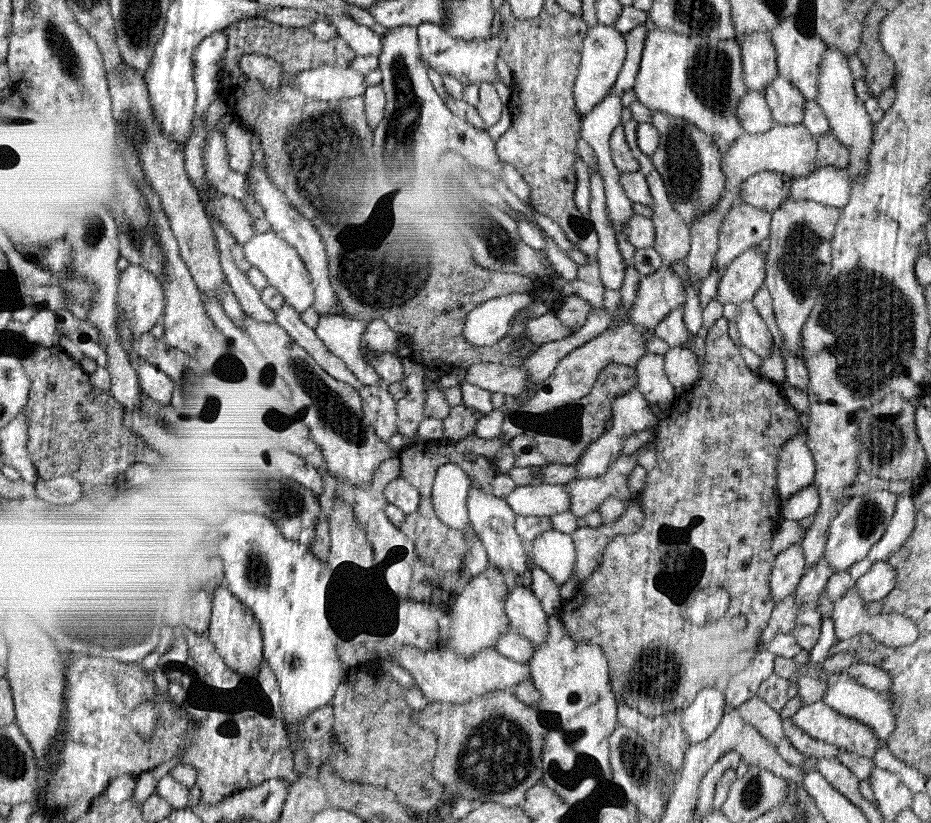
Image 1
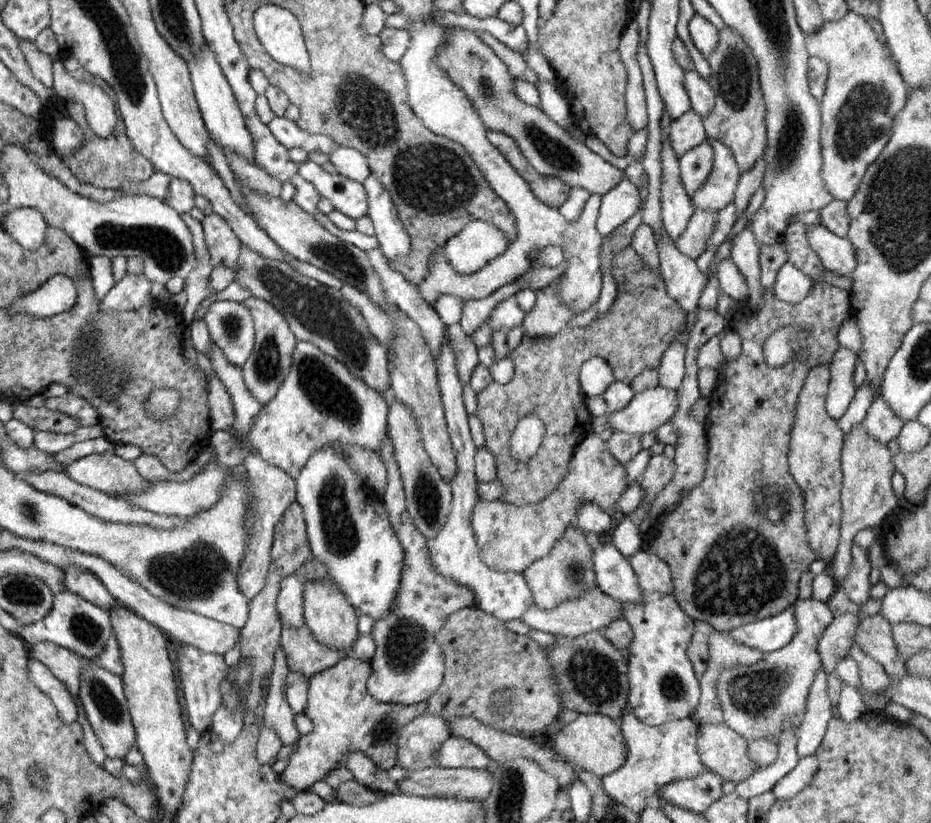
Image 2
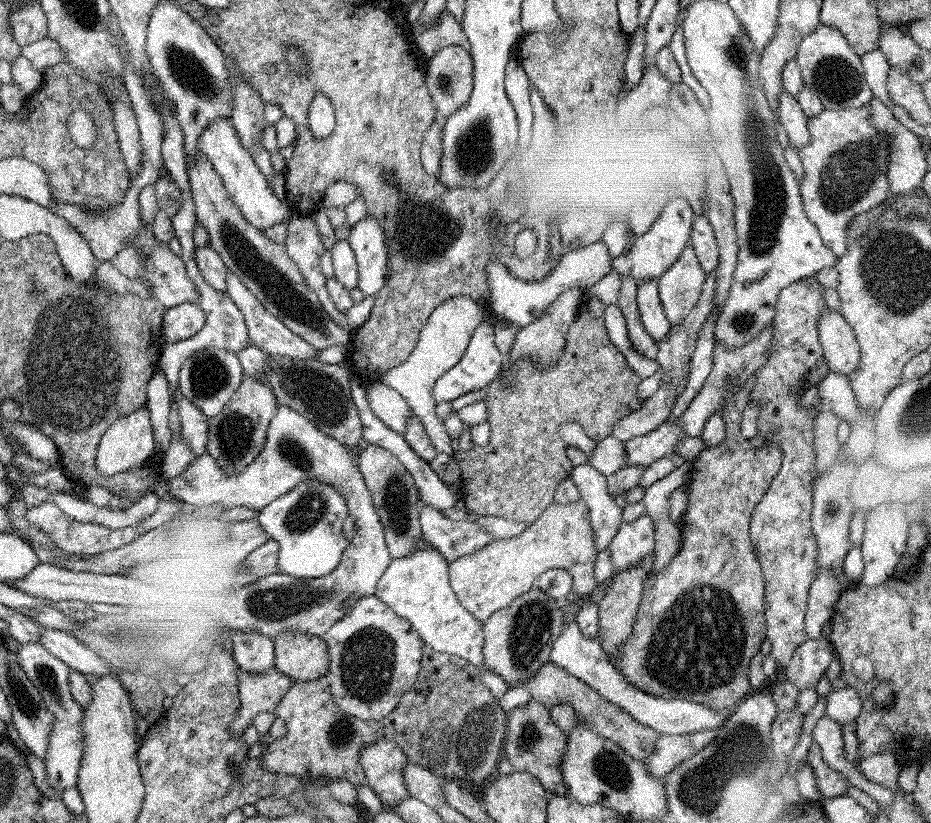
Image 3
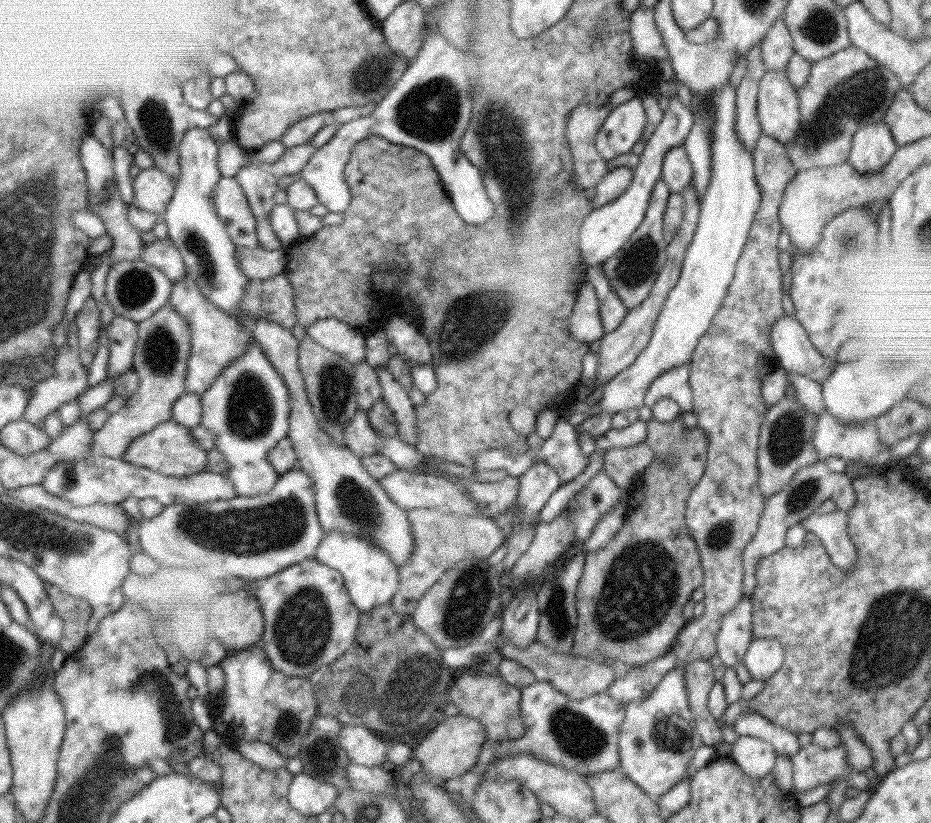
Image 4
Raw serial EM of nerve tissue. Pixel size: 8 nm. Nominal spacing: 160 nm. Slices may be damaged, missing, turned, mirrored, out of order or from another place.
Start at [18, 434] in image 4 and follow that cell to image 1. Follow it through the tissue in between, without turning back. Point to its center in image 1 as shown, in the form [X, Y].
[7, 488]

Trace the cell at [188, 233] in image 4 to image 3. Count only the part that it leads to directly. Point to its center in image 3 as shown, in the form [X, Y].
[248, 187]

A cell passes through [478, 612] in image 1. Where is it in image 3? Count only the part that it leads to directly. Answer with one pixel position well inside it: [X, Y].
[518, 641]

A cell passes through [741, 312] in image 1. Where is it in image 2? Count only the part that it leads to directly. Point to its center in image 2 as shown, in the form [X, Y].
[836, 254]

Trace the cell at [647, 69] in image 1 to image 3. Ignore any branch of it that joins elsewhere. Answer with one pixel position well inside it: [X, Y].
[780, 246]

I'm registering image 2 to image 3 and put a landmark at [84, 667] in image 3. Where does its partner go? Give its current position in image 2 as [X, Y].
[133, 637]

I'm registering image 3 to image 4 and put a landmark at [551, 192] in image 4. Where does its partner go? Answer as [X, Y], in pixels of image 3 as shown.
[582, 232]

